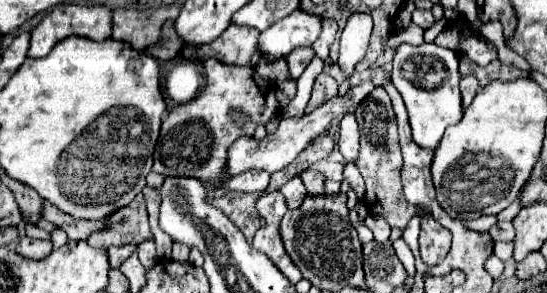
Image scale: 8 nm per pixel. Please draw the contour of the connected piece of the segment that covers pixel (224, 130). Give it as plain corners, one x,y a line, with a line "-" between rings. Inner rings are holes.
207,58
203,68
203,92
195,100
171,108
165,122
161,124
161,136
153,154
153,172
163,176
191,176
221,188
231,178
227,172
227,152
231,144
241,136
253,136
259,124
267,126
267,122
279,114
281,106
277,98
271,96
271,84
261,80
255,68
221,64
217,58
-
259,84
267,84
269,88
261,90
-
229,108
241,108
243,112
251,114
251,122
243,128
237,128
227,116

